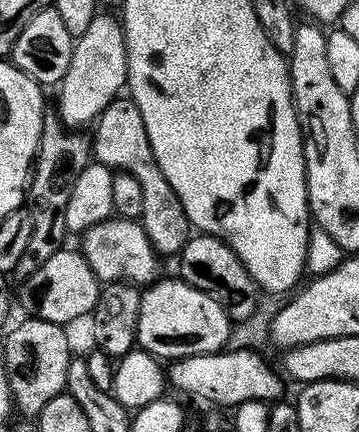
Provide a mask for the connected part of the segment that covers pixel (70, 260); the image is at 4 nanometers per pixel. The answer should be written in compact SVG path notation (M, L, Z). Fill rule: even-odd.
M64 249L53 253L53 257L49 257L49 261L41 265L41 269L37 269L37 273L22 280L20 287L23 288L19 291L19 299L17 295L17 303L27 310L28 316L41 321L68 325L67 323L81 318L82 315L91 315L97 305L101 284L93 269L89 269L89 261L85 261L82 250Z

